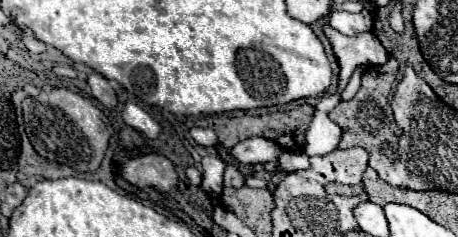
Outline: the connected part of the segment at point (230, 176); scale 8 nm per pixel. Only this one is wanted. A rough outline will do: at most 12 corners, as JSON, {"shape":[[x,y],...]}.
{"shape":[[234,165],[224,171],[226,187],[242,187],[244,177]]}

